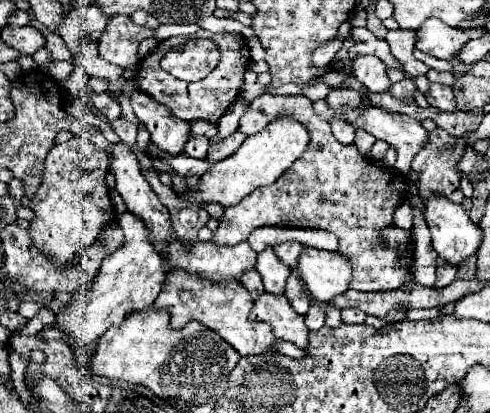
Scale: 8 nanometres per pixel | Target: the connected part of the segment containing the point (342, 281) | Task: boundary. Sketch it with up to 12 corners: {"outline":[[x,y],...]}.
{"outline":[[305,246],[297,270],[309,294],[329,304],[349,288],[349,262]]}

